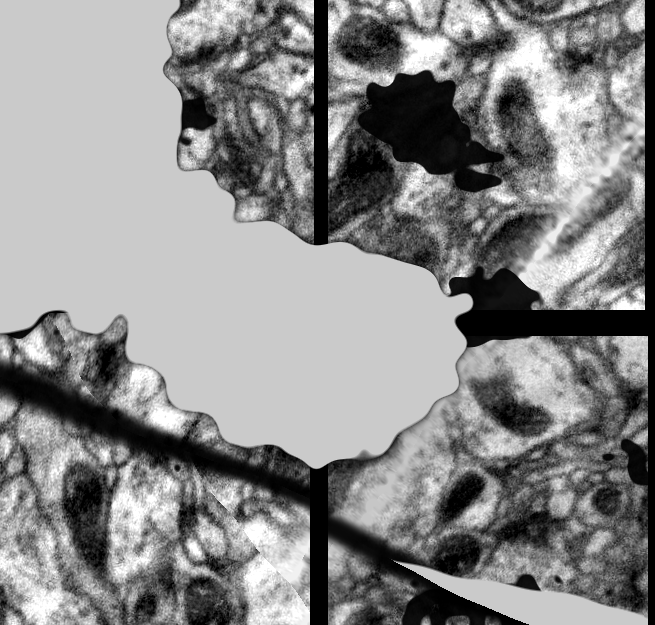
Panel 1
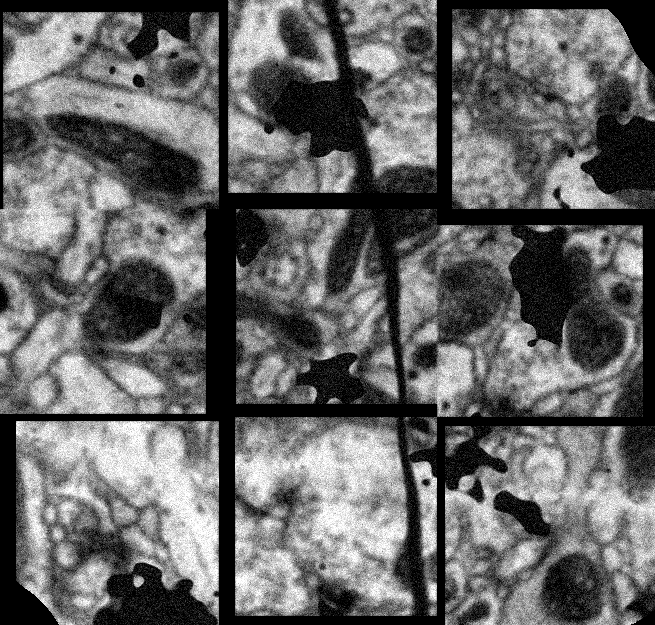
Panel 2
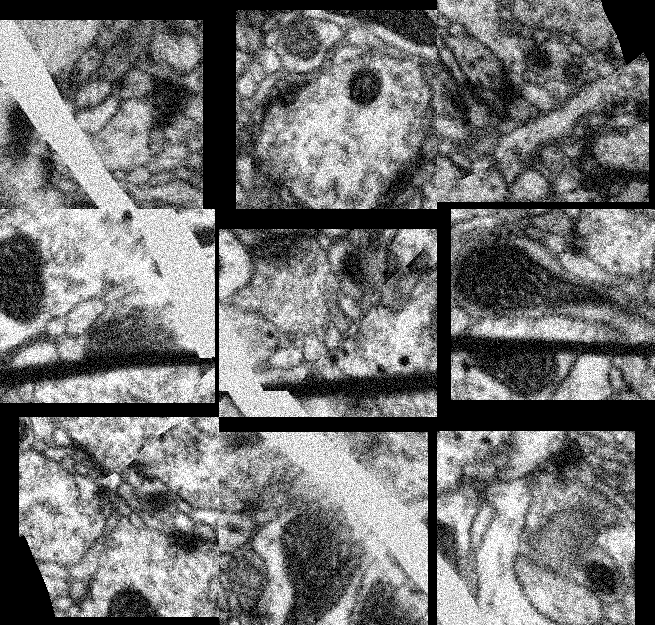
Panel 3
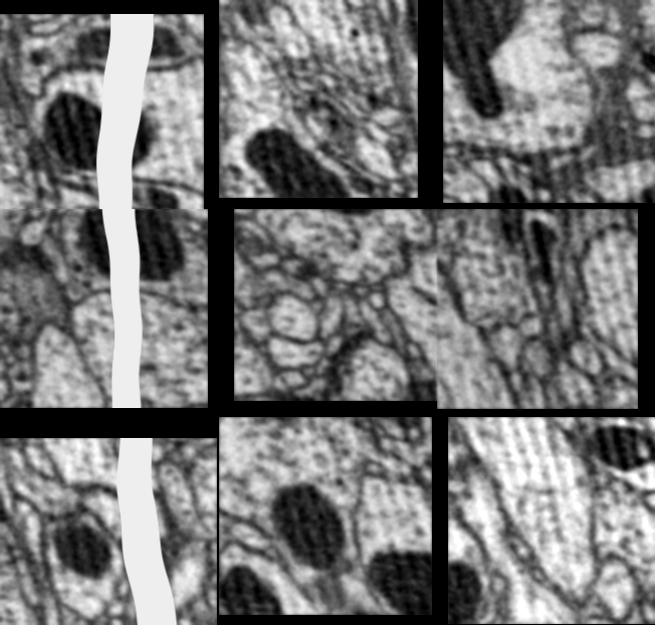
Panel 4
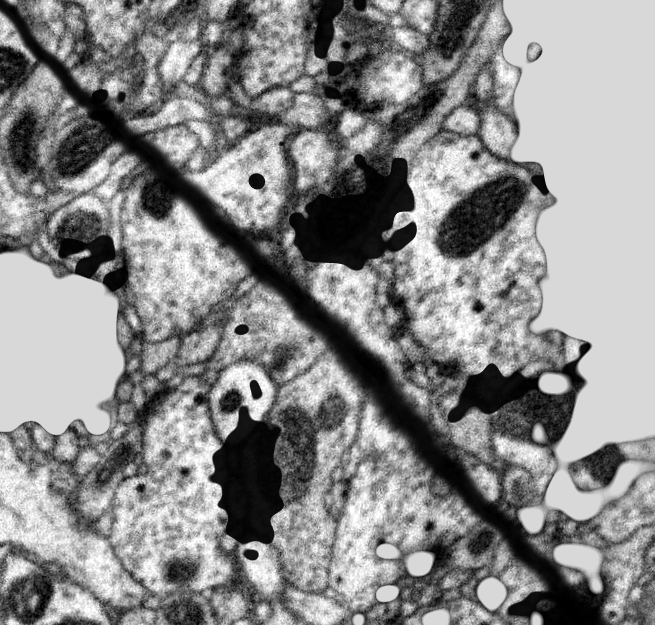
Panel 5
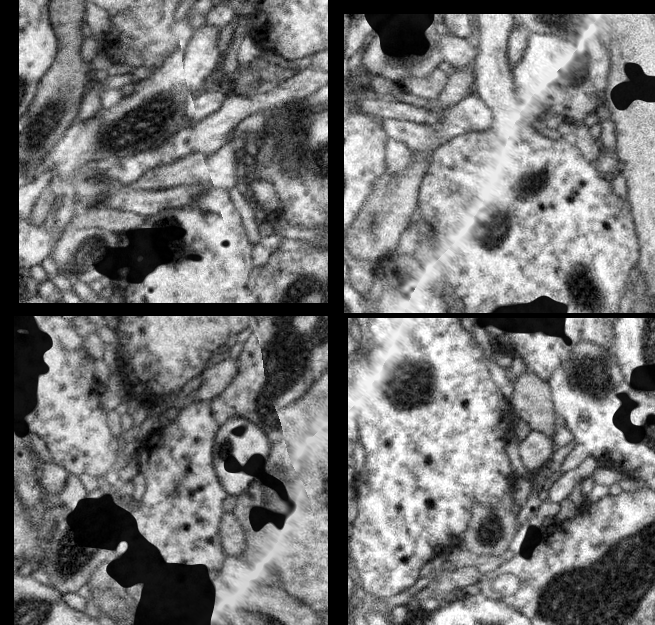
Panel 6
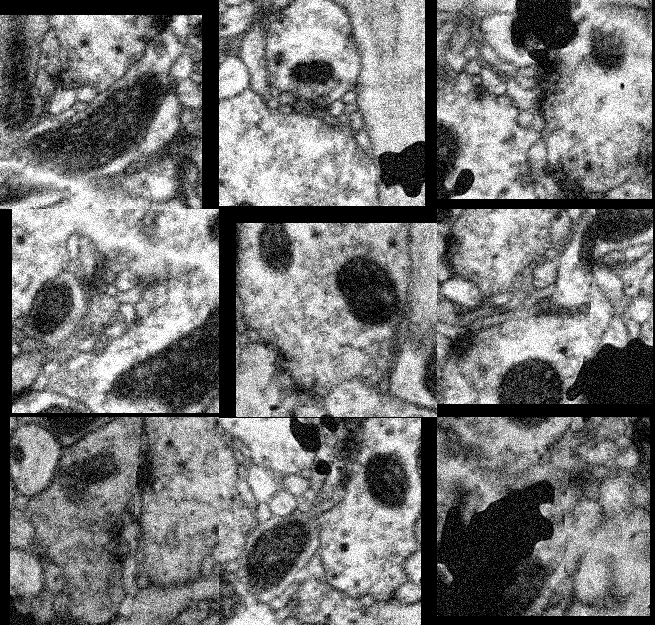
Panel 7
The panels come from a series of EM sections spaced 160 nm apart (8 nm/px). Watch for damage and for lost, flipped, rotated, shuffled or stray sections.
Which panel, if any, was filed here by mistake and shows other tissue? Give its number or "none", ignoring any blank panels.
4

